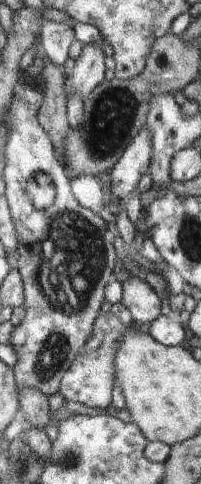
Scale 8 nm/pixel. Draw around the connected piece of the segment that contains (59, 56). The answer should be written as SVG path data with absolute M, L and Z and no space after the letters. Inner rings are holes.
M46 21L40 31L41 48L44 54L55 63L63 66L69 57L69 47L76 40L74 27L68 23Z

